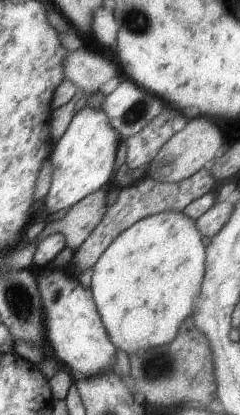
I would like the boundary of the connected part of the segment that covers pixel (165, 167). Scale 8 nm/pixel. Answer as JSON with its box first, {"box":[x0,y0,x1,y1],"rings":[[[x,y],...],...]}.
{"box":[148,117,222,183],"rings":[[[204,117],[188,119],[185,127],[166,141],[156,157],[149,163],[148,175],[156,181],[164,183],[182,181],[204,168],[204,163],[208,163],[212,157],[216,157],[220,147],[222,147],[222,135],[214,123],[210,123]]]}

